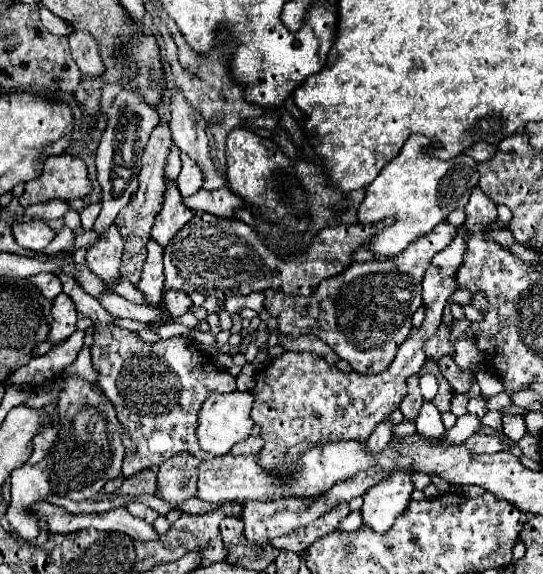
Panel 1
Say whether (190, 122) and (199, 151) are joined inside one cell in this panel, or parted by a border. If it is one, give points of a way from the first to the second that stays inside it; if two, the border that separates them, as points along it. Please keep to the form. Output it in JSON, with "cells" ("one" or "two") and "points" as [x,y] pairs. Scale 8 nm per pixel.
{"cells":"one","points":[[193,145]]}

